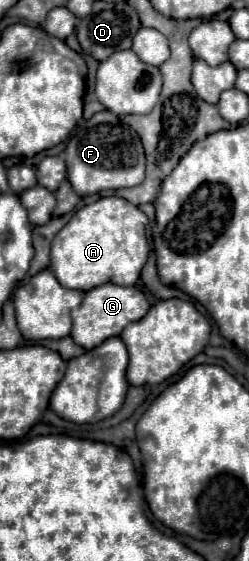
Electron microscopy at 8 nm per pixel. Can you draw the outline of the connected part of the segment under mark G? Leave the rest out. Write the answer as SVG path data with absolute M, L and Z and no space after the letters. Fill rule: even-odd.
M139 280L133 286L117 286L117 284L107 282L103 286L97 286L97 288L85 292L81 306L71 310L71 318L73 318L71 338L75 340L75 344L83 346L85 350L91 350L91 348L99 346L103 340L107 340L111 336L119 336L129 322L143 318L149 310L149 302L142 289L139 288L138 282Z

